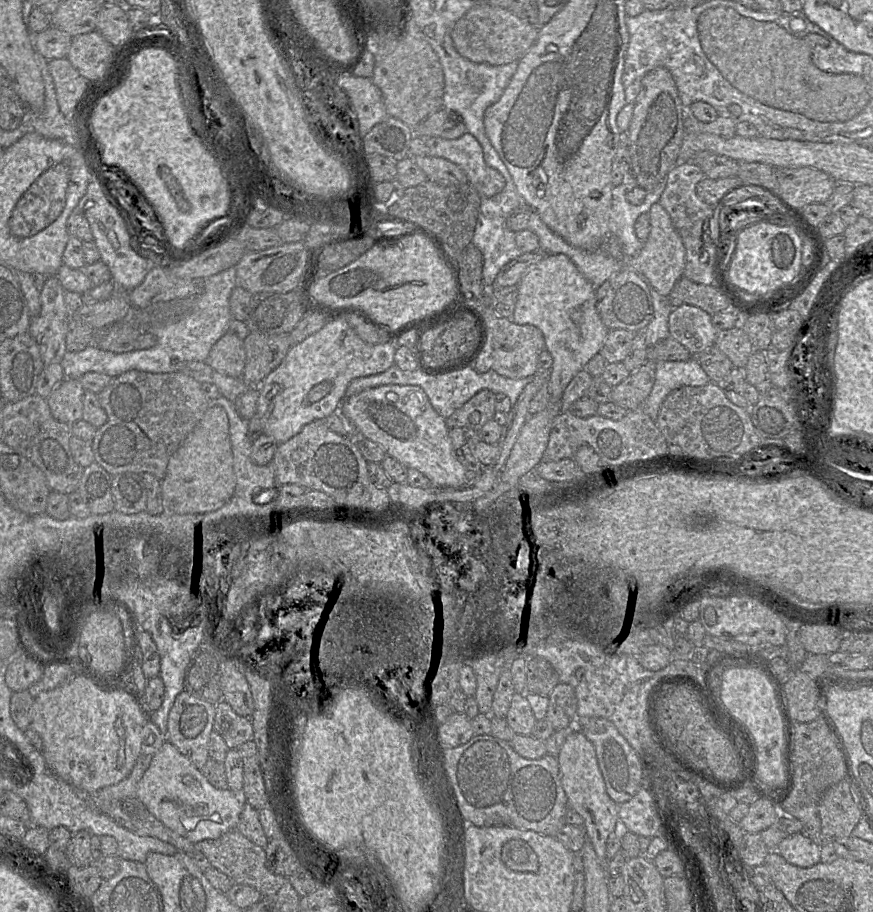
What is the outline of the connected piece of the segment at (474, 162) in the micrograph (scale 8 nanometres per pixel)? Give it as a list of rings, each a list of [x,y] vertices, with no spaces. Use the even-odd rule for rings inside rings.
[[[466,132],[457,139],[430,137],[425,138],[425,143],[430,156],[442,157],[458,165],[481,199],[503,190],[504,177],[485,163],[482,146],[473,135]]]

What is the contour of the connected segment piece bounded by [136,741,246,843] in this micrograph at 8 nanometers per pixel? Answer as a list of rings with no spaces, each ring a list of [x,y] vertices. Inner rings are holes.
[[[165,741],[153,756],[138,782],[136,797],[165,826],[192,843],[216,839],[236,829],[246,803],[242,792],[235,793],[229,788],[218,789],[212,786],[192,761],[169,741]]]

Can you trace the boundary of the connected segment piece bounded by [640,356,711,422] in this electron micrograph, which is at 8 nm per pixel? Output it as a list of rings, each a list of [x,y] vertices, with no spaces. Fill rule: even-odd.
[[[692,356],[688,360],[657,360],[655,361],[655,381],[652,390],[640,409],[656,422],[660,406],[666,396],[682,386],[703,386],[711,380],[697,360]]]

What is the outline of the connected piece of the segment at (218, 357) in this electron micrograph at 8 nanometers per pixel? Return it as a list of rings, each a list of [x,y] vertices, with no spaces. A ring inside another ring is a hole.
[[[227,332],[214,344],[206,363],[223,375],[241,378],[246,365],[244,340]]]

